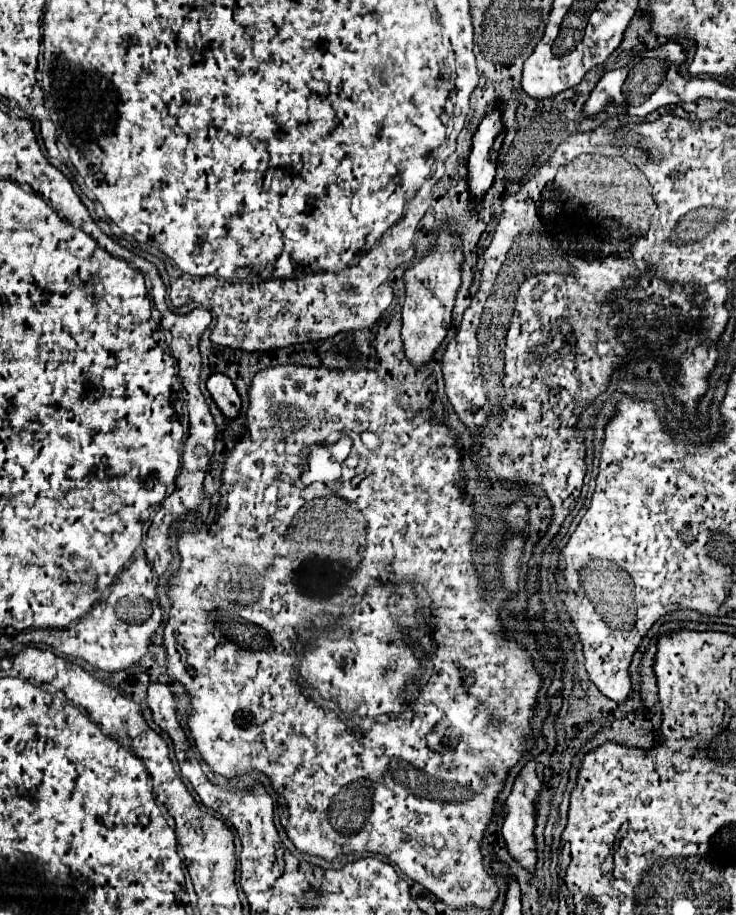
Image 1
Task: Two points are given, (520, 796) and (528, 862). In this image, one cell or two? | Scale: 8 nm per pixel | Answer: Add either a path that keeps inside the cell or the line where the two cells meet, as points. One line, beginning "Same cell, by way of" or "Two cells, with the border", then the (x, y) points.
Same cell, by way of (517, 830), (517, 848)

